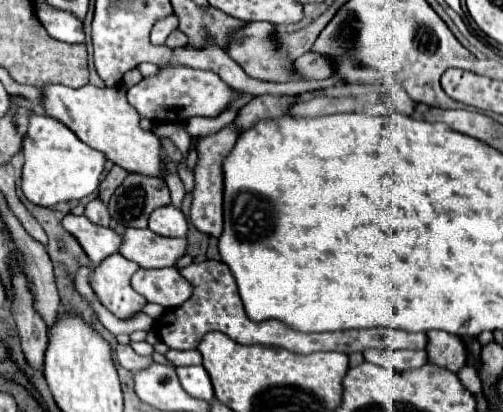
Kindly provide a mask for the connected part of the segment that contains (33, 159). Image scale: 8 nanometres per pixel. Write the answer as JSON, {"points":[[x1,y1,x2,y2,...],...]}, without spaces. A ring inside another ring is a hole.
{"points":[[36,116,28,124,28,132,22,144,24,168,22,168,22,192,26,200,38,206,52,206,66,200,80,200,90,196,98,188,98,178,104,170,104,154,86,146,78,136,48,116]]}

